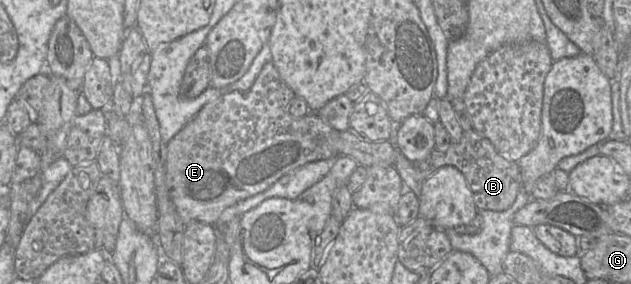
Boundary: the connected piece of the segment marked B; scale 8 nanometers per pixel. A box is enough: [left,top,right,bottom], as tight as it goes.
[412,129,522,211]

